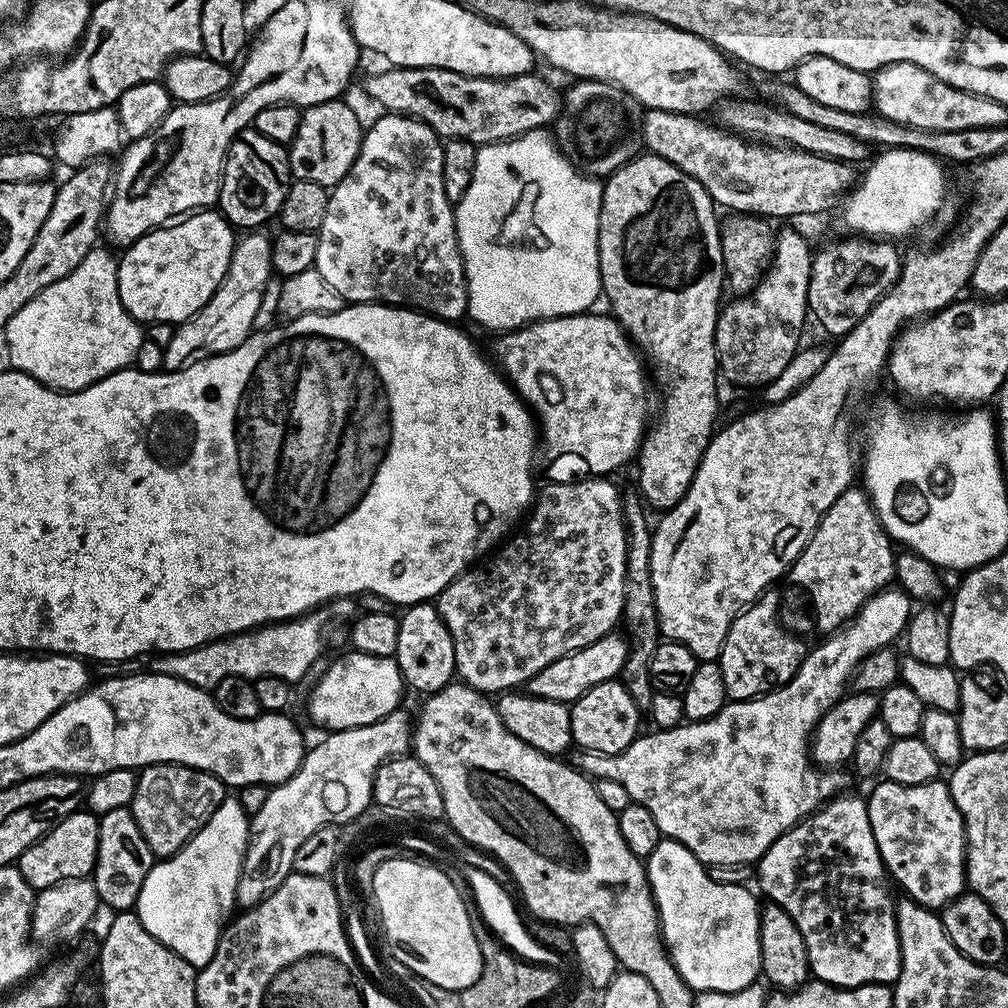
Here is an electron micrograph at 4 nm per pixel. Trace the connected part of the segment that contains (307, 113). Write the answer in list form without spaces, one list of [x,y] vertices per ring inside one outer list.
[[[343,99],[307,105],[300,113],[297,132],[287,145],[287,161],[291,175],[297,180],[316,182],[331,190],[354,166],[358,158],[360,143],[364,140],[365,129],[360,128],[356,112]]]

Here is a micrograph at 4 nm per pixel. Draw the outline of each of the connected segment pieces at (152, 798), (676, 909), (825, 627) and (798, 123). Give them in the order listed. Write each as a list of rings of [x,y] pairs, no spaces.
[[[149,764],[139,769],[130,807],[153,857],[163,858],[173,856],[225,798],[226,786],[214,774],[181,764]]]
[[[667,838],[661,839],[658,846],[646,857],[646,867],[648,869],[648,884],[652,887],[652,896],[656,899],[656,913],[660,916],[660,934],[664,938],[664,947],[668,949],[668,956],[672,959],[672,964],[689,986],[697,993],[701,992],[737,992],[746,986],[757,983],[760,971],[760,909],[761,905],[756,904],[756,900],[742,884],[719,884],[708,877],[708,868],[700,863],[700,860],[686,846],[682,846],[676,840]]]
[[[860,486],[847,488],[836,499],[834,506],[826,510],[810,542],[790,569],[791,583],[806,593],[812,605],[815,627],[821,628],[821,633],[824,634],[831,634],[837,628],[844,627],[875,592],[880,592],[893,583],[895,574],[896,552],[893,541],[880,525],[880,519],[876,517],[876,512],[872,509],[872,501],[868,499],[867,492]]]
[[[732,98],[719,105],[719,123],[753,142],[763,142],[769,146],[787,146],[800,148],[804,152],[813,152],[819,156],[829,156],[835,160],[867,161],[870,146],[850,134],[842,134],[842,130],[826,130],[826,126],[814,126],[814,122],[802,122],[802,118],[794,118],[794,114],[777,110],[775,107],[763,108],[760,104],[751,104],[748,100]]]

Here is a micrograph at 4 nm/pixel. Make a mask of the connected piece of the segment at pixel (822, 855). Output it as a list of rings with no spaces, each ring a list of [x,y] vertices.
[[[841,794],[828,801],[823,808],[811,812],[804,820],[799,820],[793,828],[786,830],[772,843],[770,850],[758,861],[758,880],[760,876],[760,888],[768,895],[767,899],[773,904],[782,906],[790,918],[794,918],[794,926],[802,930],[802,938],[806,942],[808,951],[808,966],[811,975],[817,980],[832,984],[835,988],[857,988],[863,984],[887,984],[895,985],[900,973],[900,939],[898,938],[898,926],[896,925],[897,901],[892,900],[893,889],[890,887],[890,877],[884,871],[884,863],[880,857],[878,846],[874,842],[874,830],[870,830],[870,818],[868,806],[863,799],[856,796]]]

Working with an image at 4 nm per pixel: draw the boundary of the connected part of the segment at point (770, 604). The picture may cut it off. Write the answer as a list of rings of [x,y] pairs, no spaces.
[[[769,590],[761,594],[734,618],[726,634],[726,642],[718,661],[722,682],[726,682],[728,700],[754,700],[788,683],[798,666],[804,661],[806,647],[797,633],[789,630],[780,618],[781,593]]]

